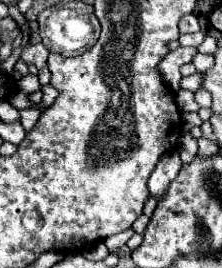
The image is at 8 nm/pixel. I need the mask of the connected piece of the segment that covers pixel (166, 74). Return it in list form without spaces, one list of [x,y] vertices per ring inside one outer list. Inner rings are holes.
[[[179,46],[177,50],[173,50],[173,52],[169,52],[169,54],[165,56],[165,60],[159,64],[159,70],[161,70],[163,82],[167,84],[167,88],[173,90],[173,92],[177,92],[181,89],[181,74],[179,74],[179,68],[181,68],[183,64],[191,62],[195,54],[197,54],[197,48]]]

